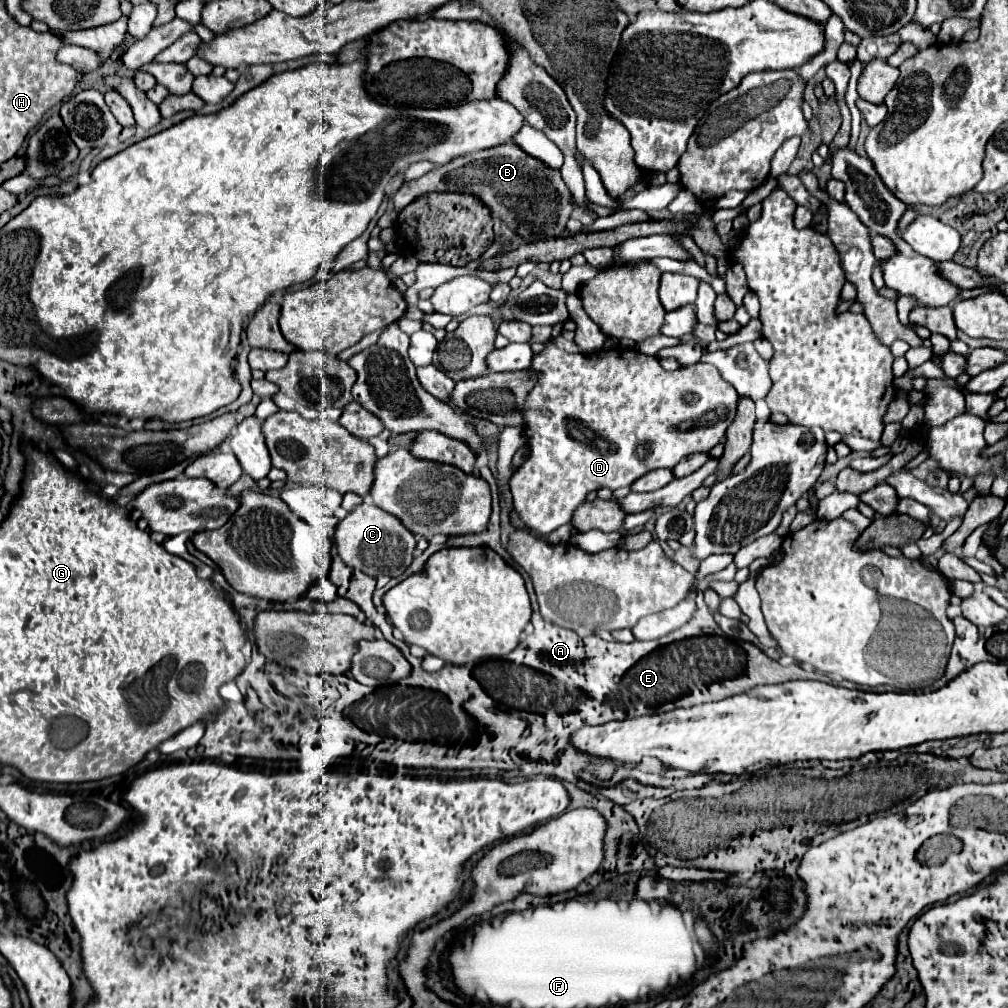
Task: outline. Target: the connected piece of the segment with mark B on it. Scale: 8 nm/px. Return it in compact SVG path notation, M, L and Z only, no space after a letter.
M511 142L485 152L473 152L455 158L449 164L437 166L425 176L403 184L393 196L395 208L403 210L415 198L431 192L459 192L479 198L501 224L515 232L515 238L521 242L561 238L561 230L567 232L567 220L577 208L571 190L561 178L561 170L549 168Z

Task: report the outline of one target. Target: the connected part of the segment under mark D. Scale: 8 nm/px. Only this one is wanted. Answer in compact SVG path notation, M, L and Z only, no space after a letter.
M545 346L545 350L541 354L533 356L533 366L529 370L537 370L541 372L541 378L537 382L537 386L533 388L533 392L529 392L527 398L527 406L525 406L525 436L527 436L527 444L529 444L529 456L525 460L525 464L521 468L515 470L515 474L511 476L511 494L513 494L513 504L515 504L515 512L519 514L519 518L533 530L537 530L539 534L551 534L555 532L559 526L563 524L571 524L573 512L577 510L577 506L581 506L587 496L591 492L597 492L599 488L623 488L623 486L631 486L635 480L639 480L641 476L645 476L651 470L657 468L673 468L677 462L681 462L683 458L695 454L695 452L707 452L711 450L715 444L719 444L725 436L725 430L729 428L729 424L735 418L735 410L737 410L737 390L733 390L733 386L729 386L729 382L725 382L719 372L715 370L715 366L711 364L693 364L693 366L681 366L675 372L667 372L661 368L657 356L647 356L641 354L635 348L609 348L609 350L601 350L595 354L569 354L563 350L557 350L555 346Z

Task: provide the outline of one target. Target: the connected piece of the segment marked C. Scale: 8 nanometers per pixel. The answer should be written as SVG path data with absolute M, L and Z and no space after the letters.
M371 502L359 504L355 510L351 510L345 520L341 520L335 528L335 544L341 560L355 568L361 570L373 578L389 574L389 576L399 576L405 572L405 568L413 560L413 550L415 550L415 536L391 514L385 510L377 508Z

